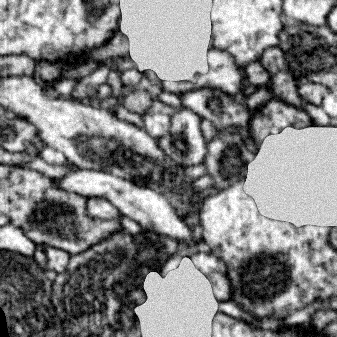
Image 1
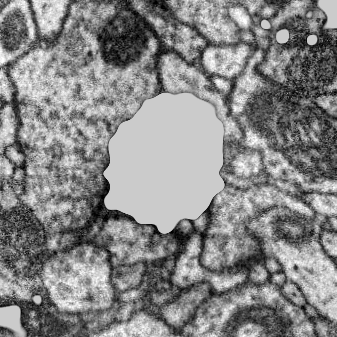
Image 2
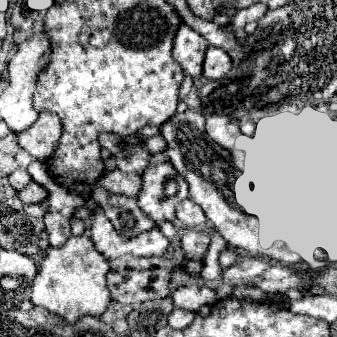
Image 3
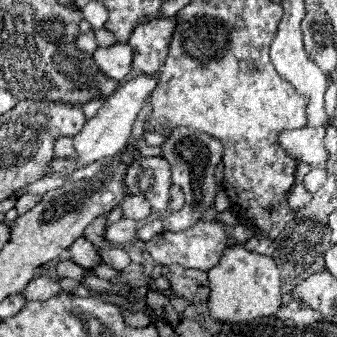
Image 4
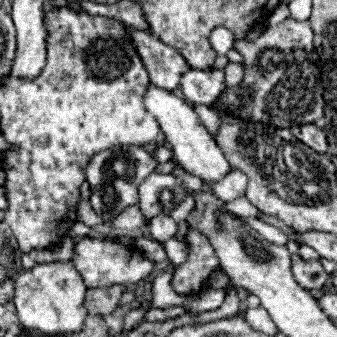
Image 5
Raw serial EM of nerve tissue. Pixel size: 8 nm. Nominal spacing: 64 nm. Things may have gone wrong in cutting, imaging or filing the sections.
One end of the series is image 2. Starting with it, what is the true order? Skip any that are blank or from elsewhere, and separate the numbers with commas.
2, 5, 4, 1, 3

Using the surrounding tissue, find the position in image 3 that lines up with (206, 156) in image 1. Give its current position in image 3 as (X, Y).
(152, 163)

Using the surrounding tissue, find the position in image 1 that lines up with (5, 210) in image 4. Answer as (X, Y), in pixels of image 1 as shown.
(31, 157)

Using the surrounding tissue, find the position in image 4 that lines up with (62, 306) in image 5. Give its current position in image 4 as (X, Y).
(230, 293)

